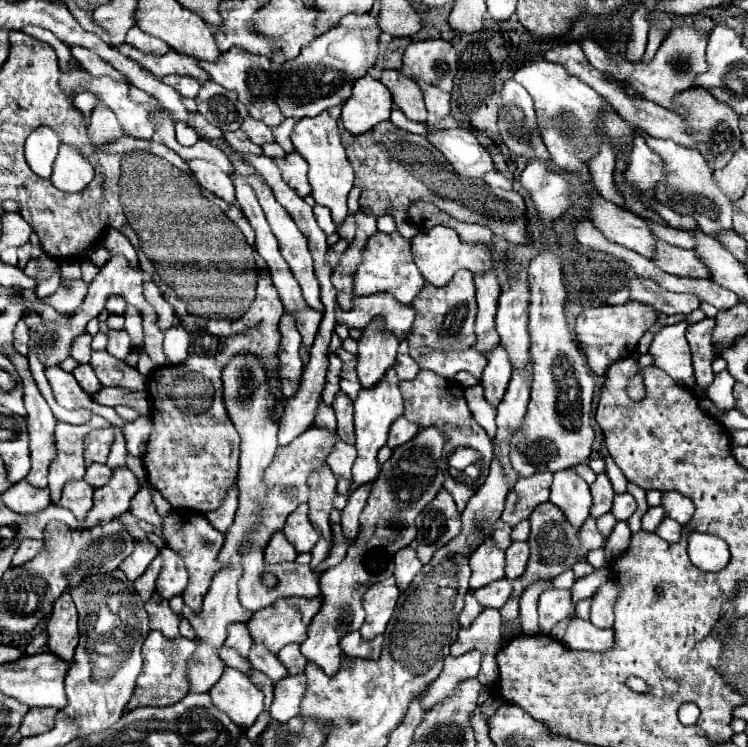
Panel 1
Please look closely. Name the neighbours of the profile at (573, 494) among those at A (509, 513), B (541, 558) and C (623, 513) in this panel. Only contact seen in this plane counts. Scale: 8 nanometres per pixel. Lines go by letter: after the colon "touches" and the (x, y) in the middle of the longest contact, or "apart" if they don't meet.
A: touches (550, 486)
B: touches (564, 514)
C: apart

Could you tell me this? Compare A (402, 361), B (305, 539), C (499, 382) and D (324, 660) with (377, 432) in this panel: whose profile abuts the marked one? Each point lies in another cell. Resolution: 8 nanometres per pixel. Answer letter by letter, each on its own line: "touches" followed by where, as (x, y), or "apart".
A: touches (396, 373)
B: apart
C: apart
D: touches (377, 474)

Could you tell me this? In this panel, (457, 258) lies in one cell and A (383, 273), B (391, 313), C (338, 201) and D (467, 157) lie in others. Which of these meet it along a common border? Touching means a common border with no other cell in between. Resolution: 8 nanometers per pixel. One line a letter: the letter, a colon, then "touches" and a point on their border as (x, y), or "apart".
A: touches (415, 262)
B: apart
C: apart
D: apart

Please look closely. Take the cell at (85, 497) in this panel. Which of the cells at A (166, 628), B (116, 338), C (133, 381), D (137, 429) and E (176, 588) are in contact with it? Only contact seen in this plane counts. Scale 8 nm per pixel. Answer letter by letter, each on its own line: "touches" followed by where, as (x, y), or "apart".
A: apart
B: apart
C: apart
D: apart
E: apart

